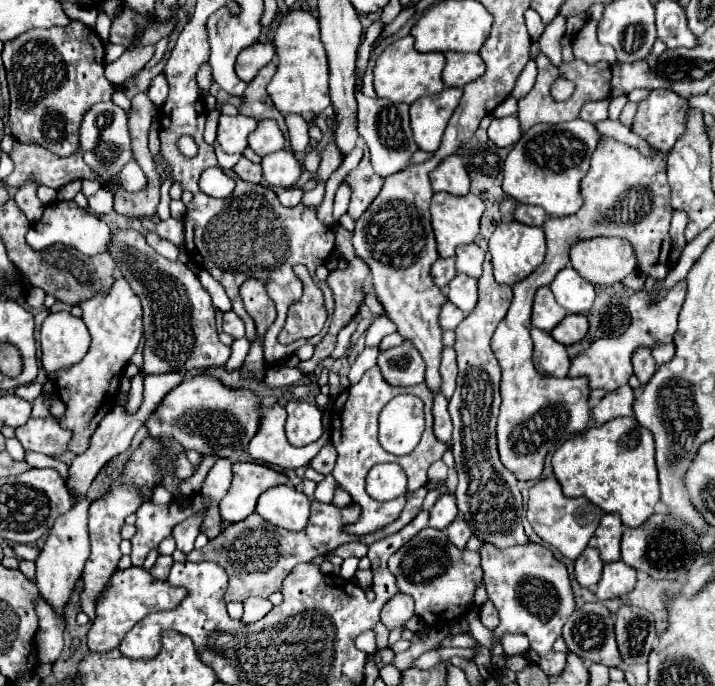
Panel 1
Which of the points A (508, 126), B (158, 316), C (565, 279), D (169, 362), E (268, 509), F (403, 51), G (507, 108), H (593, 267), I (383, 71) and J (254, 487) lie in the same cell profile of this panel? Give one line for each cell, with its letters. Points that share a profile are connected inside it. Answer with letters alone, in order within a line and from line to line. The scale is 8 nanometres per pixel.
A
B D
C
E
F I
G
H
J

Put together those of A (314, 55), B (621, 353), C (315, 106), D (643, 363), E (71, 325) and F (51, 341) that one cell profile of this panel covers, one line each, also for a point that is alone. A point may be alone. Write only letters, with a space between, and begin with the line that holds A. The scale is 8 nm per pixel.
A C
B
D
E F

